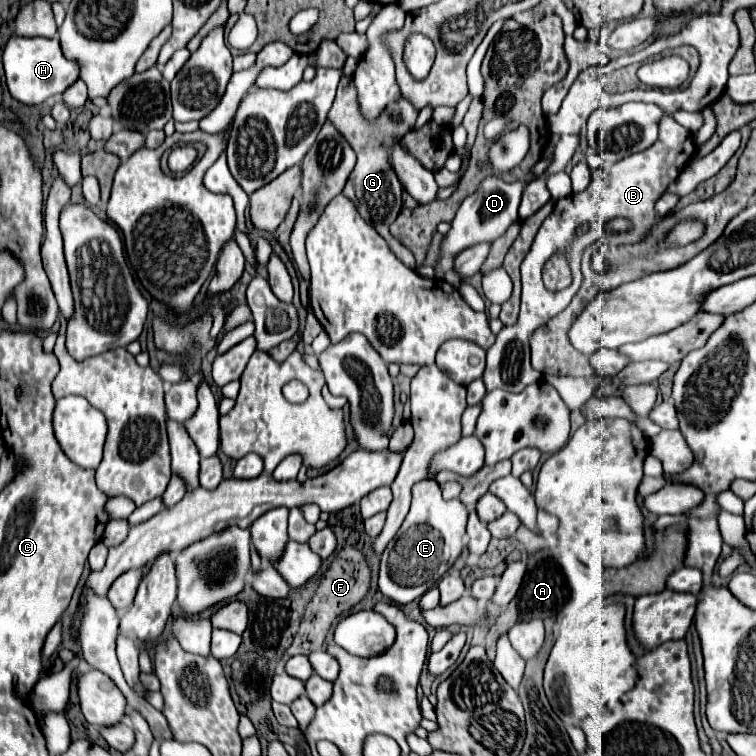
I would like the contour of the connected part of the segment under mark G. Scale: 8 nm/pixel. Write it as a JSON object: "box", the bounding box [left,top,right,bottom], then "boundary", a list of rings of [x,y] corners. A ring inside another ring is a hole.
{"box":[328,76,418,268],"boundary":[[[344,76],[340,80],[334,104],[328,112],[328,122],[338,132],[342,132],[342,136],[348,140],[348,144],[354,148],[354,152],[358,156],[356,168],[352,170],[342,194],[356,204],[360,216],[388,242],[388,246],[396,254],[396,258],[402,264],[406,264],[408,268],[416,267],[414,255],[408,248],[402,248],[402,244],[398,244],[398,240],[394,240],[388,232],[388,226],[396,220],[396,216],[402,210],[402,198],[400,198],[402,186],[398,184],[398,178],[394,176],[394,170],[390,168],[386,148],[380,146],[380,140],[384,140],[384,142],[388,142],[390,138],[400,140],[406,132],[412,130],[416,116],[418,116],[418,112],[414,112],[414,108],[410,108],[410,104],[406,104],[406,100],[400,100],[398,104],[394,104],[394,108],[390,108],[390,112],[386,112],[386,116],[382,116],[382,120],[378,120],[378,124],[366,124],[366,120],[362,120],[362,116],[358,116],[356,92],[354,92],[354,84],[348,76]]]}

